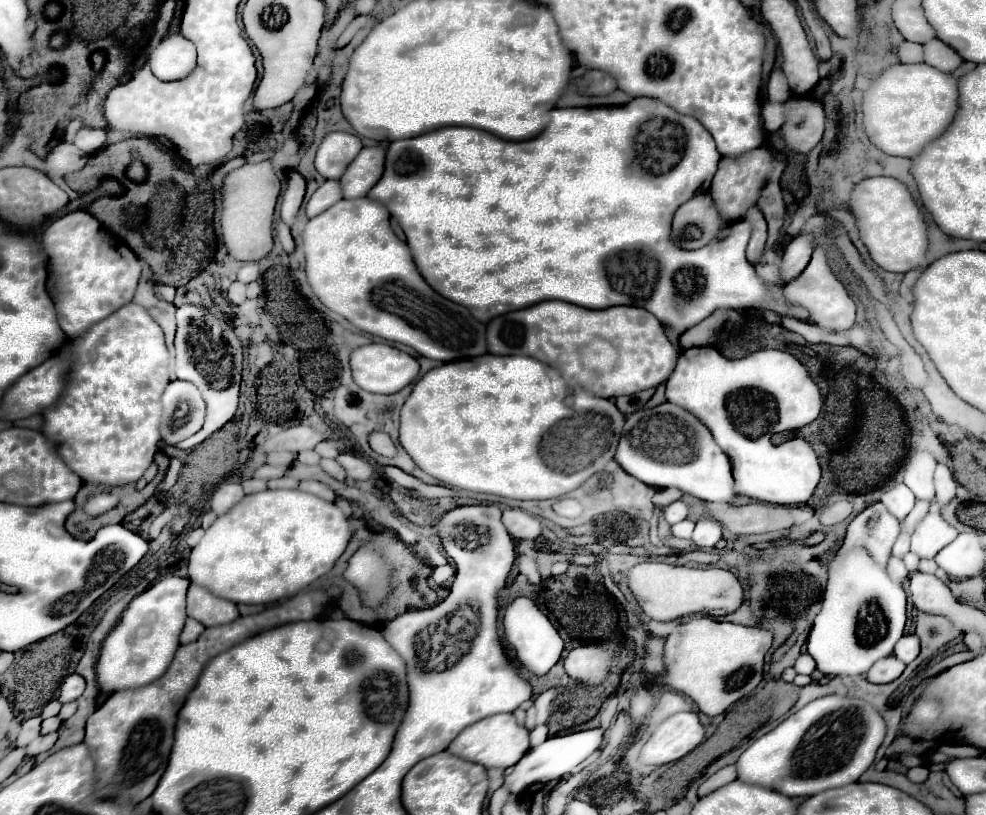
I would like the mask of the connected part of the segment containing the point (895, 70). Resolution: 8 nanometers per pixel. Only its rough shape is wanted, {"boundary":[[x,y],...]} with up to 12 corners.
{"boundary":[[888,67],[864,93],[866,133],[916,157],[958,113],[958,81]]}

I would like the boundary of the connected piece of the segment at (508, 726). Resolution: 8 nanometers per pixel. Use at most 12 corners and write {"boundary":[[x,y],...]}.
{"boundary":[[512,713],[466,727],[448,753],[508,769],[530,749]]}

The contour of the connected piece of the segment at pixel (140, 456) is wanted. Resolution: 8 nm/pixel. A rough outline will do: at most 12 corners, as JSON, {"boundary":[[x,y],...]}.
{"boundary":[[128,303],[72,339],[44,435],[134,483],[160,443],[164,331]]}

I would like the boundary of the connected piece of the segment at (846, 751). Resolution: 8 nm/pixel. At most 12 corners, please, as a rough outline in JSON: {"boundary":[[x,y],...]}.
{"boundary":[[826,695],[756,739],[738,779],[812,797],[856,783],[886,721]]}

